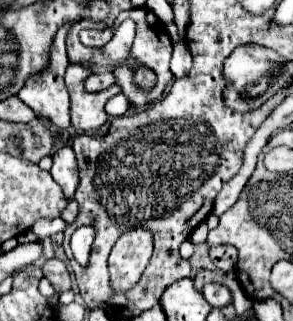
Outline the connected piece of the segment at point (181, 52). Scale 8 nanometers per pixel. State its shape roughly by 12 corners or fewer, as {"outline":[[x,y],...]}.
{"outline":[[184,42],[174,44],[170,70],[184,78],[192,68],[192,58]]}

